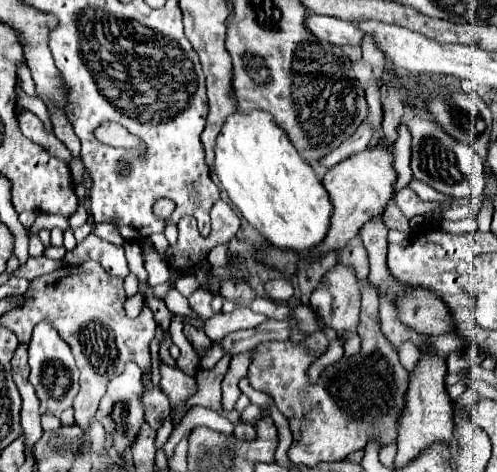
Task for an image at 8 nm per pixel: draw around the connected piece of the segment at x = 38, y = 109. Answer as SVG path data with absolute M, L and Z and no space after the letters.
M20 85L16 87L16 95L18 95L18 103L20 103L20 107L24 107L24 109L32 111L34 115L38 115L38 117L44 121L46 131L52 131L50 121L48 121L48 111L46 111L46 105L44 105L38 97L28 97Z

